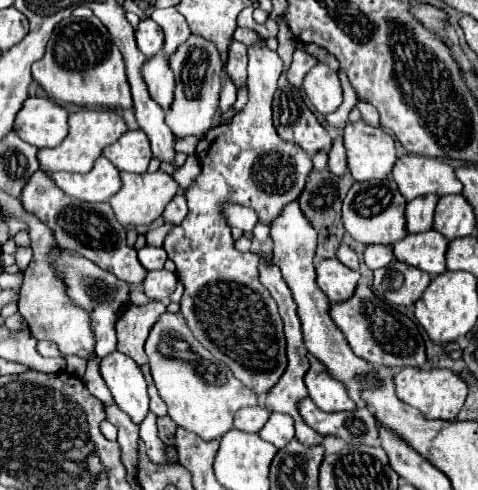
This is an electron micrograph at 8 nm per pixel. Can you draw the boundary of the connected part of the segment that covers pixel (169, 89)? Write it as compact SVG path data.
M156 53L154 57L146 59L146 63L142 65L142 77L152 99L164 111L168 111L168 105L172 103L174 97L174 77L164 53Z

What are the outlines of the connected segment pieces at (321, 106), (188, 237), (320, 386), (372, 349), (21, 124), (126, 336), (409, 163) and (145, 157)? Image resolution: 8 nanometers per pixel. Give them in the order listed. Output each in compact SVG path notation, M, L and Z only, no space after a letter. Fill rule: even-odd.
M318 63L304 77L304 91L316 111L322 115L336 111L342 103L342 87L338 73L332 71L326 63Z
M264 40L256 43L252 47L248 47L248 67L247 67L247 87L248 87L248 102L246 103L246 107L242 109L242 113L236 113L234 117L232 117L232 121L226 125L226 127L214 127L214 129L210 129L206 135L204 135L204 139L200 139L200 143L198 143L198 149L196 149L196 155L198 155L198 159L200 159L200 163L202 163L202 173L200 173L200 177L196 179L196 183L184 193L186 195L186 199L188 199L188 217L180 223L180 225L176 225L176 227L172 227L170 229L170 233L168 233L168 237L166 237L166 241L164 241L164 249L166 249L166 253L168 253L168 257L174 261L174 265L176 265L176 275L182 279L182 283L184 283L184 295L182 295L182 301L180 301L180 305L182 305L182 315L184 315L184 319L188 321L188 327L192 329L192 333L194 333L194 337L216 357L216 359L220 359L224 365L228 365L230 367L230 371L248 387L248 389L252 389L258 397L264 397L276 383L278 383L278 379L282 377L282 373L284 373L284 369L286 369L286 365L288 365L288 359L286 359L286 339L284 339L284 331L282 331L282 319L280 319L280 315L278 315L278 309L276 309L276 303L272 301L272 295L268 293L268 289L258 281L258 275L256 275L256 283L254 283L254 267L258 267L258 255L252 255L252 253L238 253L236 249L234 249L234 241L232 241L232 235L230 235L230 227L226 225L226 221L222 221L222 217L220 217L220 203L222 201L234 201L234 203L240 203L240 205L249 207L253 209L259 217L259 221L265 223L271 223L282 213L282 209L284 209L284 205L288 205L292 199L296 199L300 193L302 193L302 189L304 189L304 183L306 183L306 177L308 177L308 173L312 171L312 159L310 159L310 155L306 155L298 145L292 145L292 143L286 143L286 141L280 141L280 137L278 137L278 133L276 133L276 129L274 129L274 125L272 125L272 97L274 97L274 91L276 91L276 81L278 81L278 77L280 77L280 73L282 73L282 59L278 56L277 52L270 50Z
M308 355L308 359L310 359L310 369L304 375L304 381L312 401L322 411L354 411L356 403L348 397L344 385L340 385L340 381L334 381L324 369L324 365L316 361L316 357Z
M364 281L358 283L350 299L330 303L330 317L344 333L352 351L374 367L426 367L426 351L418 325L400 311L390 309L390 305L374 295Z
M28 97L16 115L14 129L30 145L60 145L68 135L68 111L46 97Z
M150 301L148 305L128 305L116 321L118 351L132 357L138 365L148 363L144 343L148 339L150 329L164 311L166 307L160 301Z
M404 155L396 161L392 175L400 193L408 201L428 193L434 193L438 197L460 193L460 181L456 179L454 169L440 159Z
M140 129L126 131L116 143L112 143L112 145L108 145L108 149L104 149L104 157L120 171L144 173L152 159L150 141L148 141L146 133L142 133Z

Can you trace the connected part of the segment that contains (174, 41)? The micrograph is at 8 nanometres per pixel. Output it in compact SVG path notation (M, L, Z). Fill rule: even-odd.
M168 7L168 9L156 9L152 13L152 19L162 27L166 43L164 43L164 53L170 57L176 47L180 47L188 37L190 37L190 27L184 21L184 15L176 11L176 7Z

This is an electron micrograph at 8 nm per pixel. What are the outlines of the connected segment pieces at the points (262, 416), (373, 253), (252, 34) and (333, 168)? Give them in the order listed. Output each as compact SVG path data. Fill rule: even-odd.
M260 405L244 407L236 413L234 427L240 431L246 431L246 433L258 433L264 427L264 423L268 421L268 417L270 417L270 411Z
M368 245L366 251L364 251L364 263L366 263L372 271L386 267L392 259L394 259L392 247L386 247L386 245Z
M238 27L238 29L236 29L236 33L234 33L234 39L236 39L236 41L240 41L240 43L244 43L244 45L248 47L248 45L252 45L252 41L258 41L258 33L256 33L256 31L252 31L252 29Z
M340 139L334 141L330 153L328 153L328 171L334 173L336 177L342 177L348 167L346 167L346 153L344 153L344 145Z

